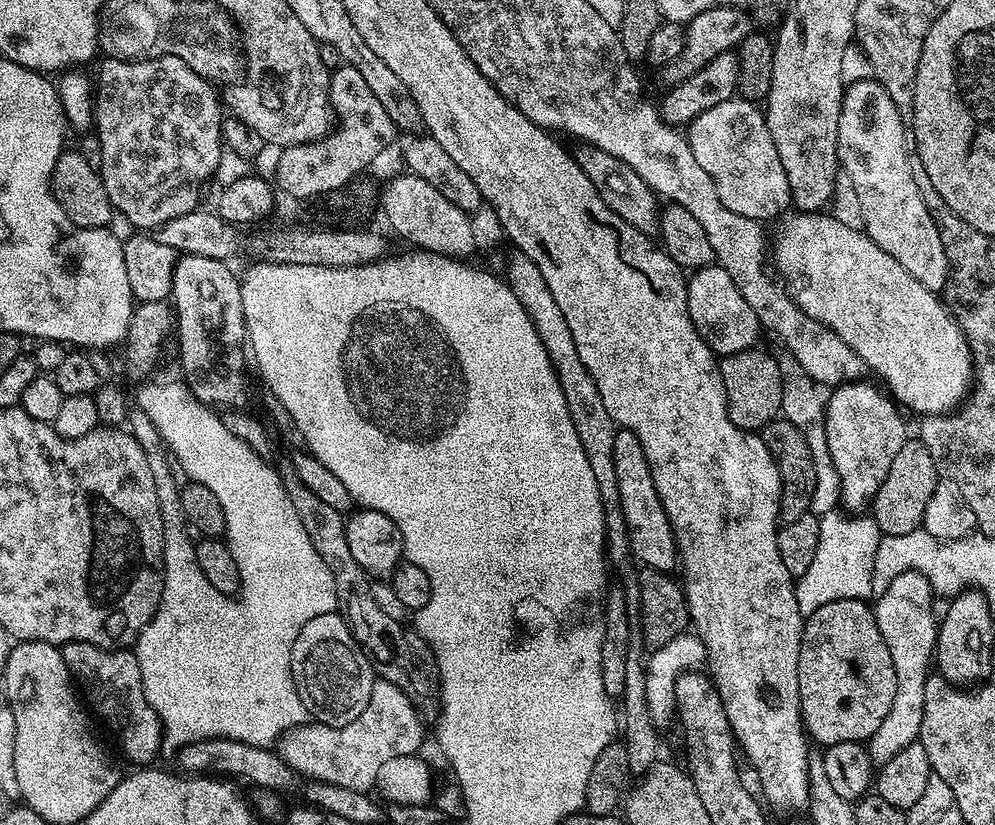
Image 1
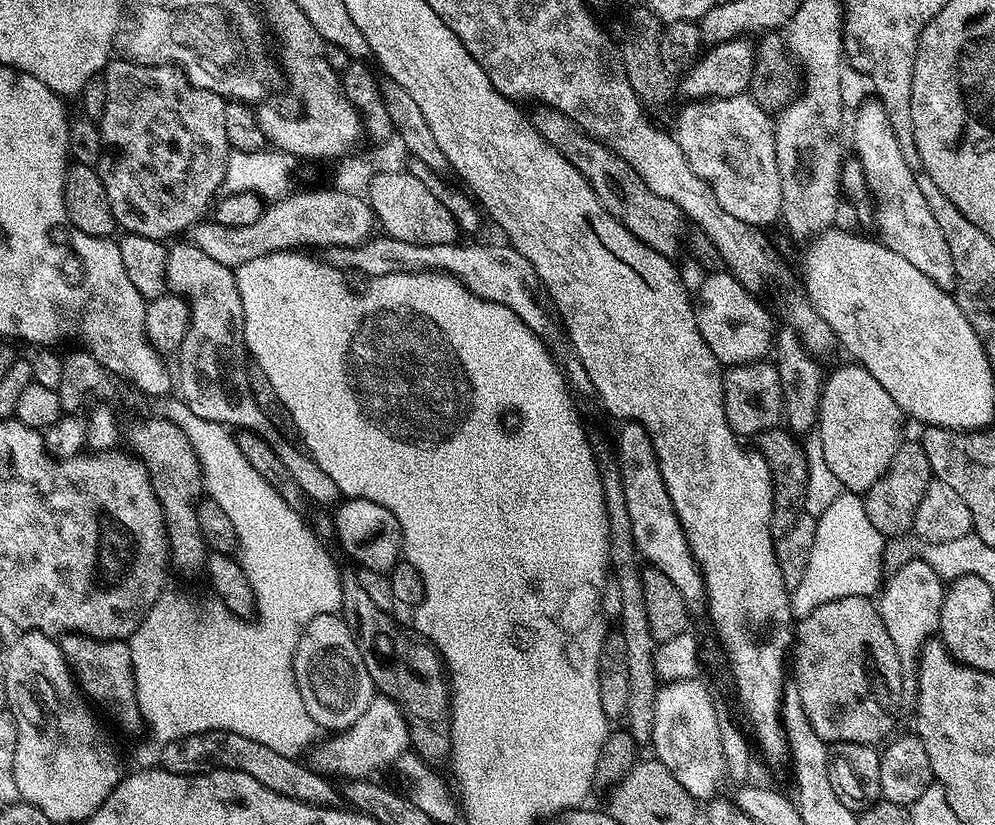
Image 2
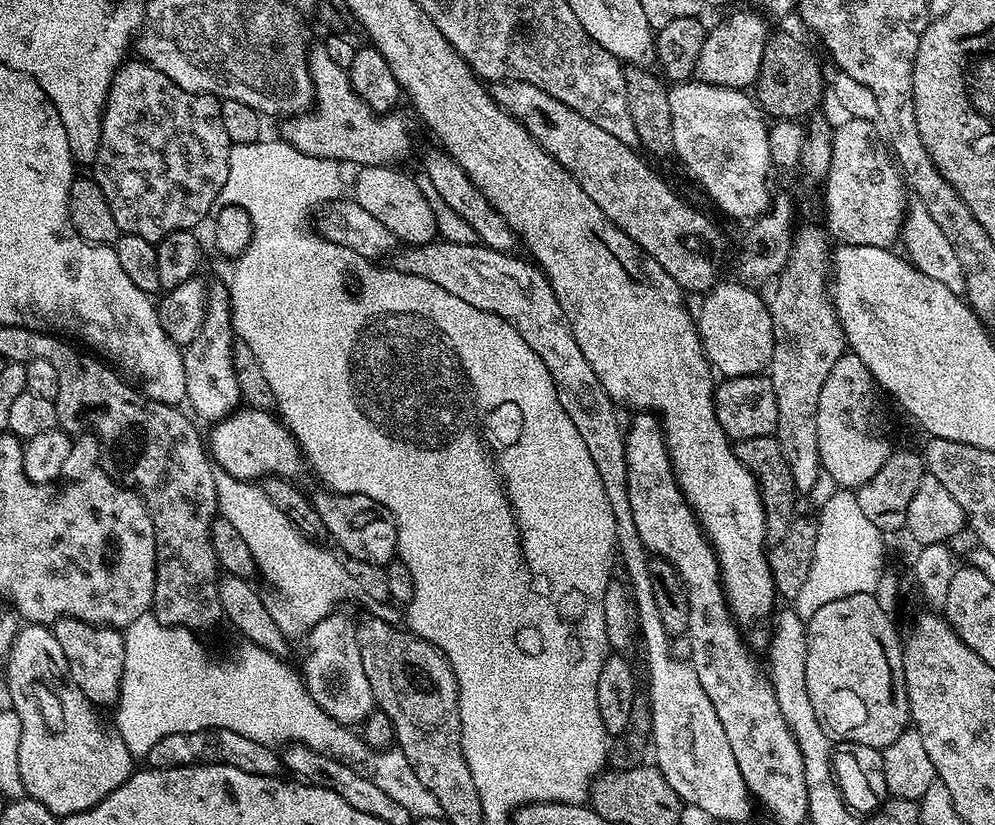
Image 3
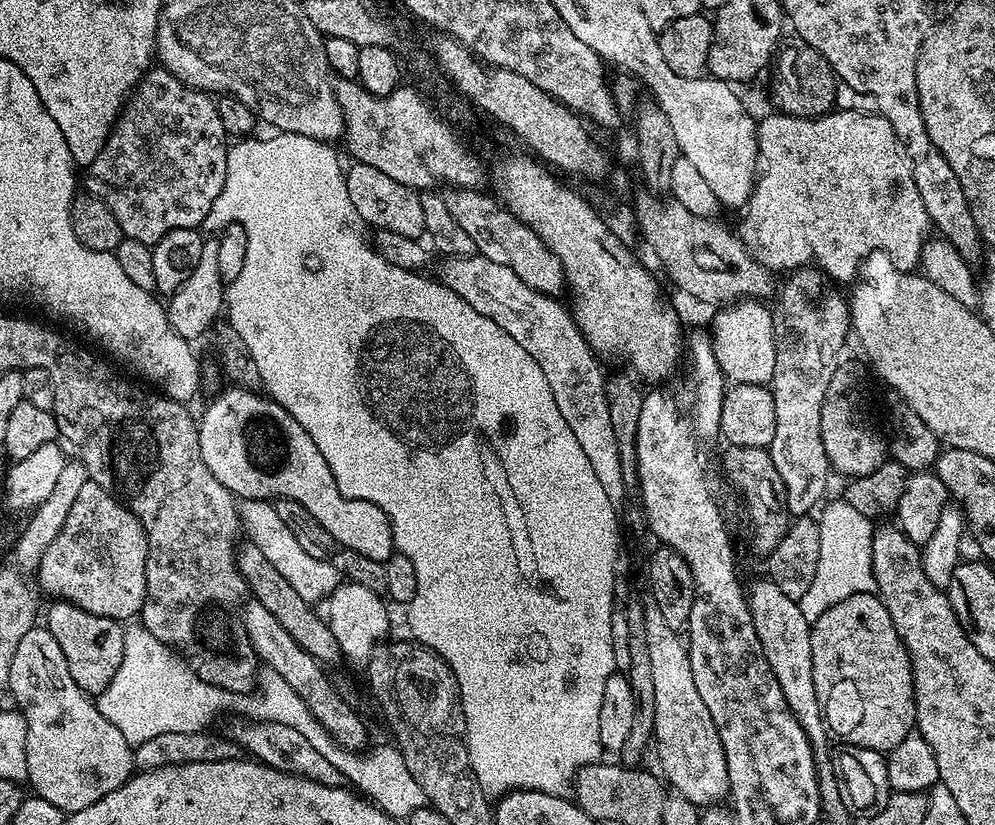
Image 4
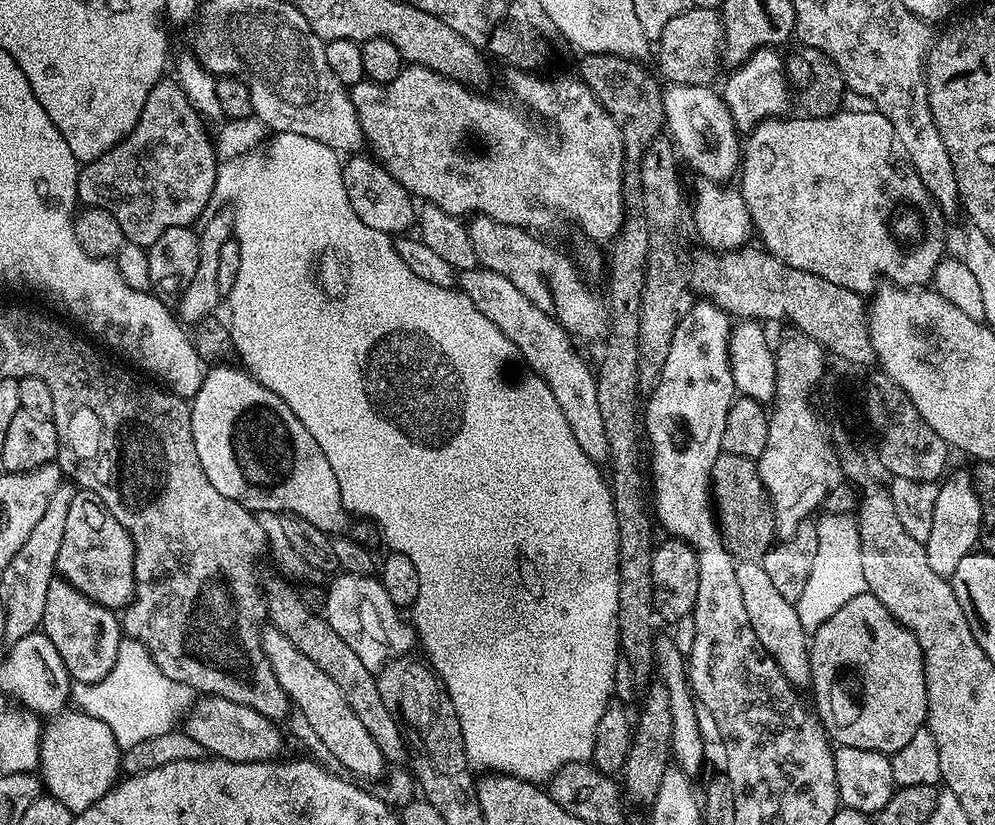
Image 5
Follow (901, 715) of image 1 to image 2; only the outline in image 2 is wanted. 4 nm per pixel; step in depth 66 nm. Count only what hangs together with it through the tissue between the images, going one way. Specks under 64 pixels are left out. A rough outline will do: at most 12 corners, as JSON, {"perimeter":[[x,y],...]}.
{"perimeter":[[919,558],[899,565],[878,600],[916,691],[922,646],[940,630],[946,584]]}

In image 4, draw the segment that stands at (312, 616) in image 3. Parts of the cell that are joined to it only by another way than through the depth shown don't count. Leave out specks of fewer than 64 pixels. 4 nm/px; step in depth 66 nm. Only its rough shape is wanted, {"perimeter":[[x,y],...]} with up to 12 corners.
{"perimeter":[[240,500],[243,535],[304,600],[342,582],[333,561],[313,558],[269,501]]}

